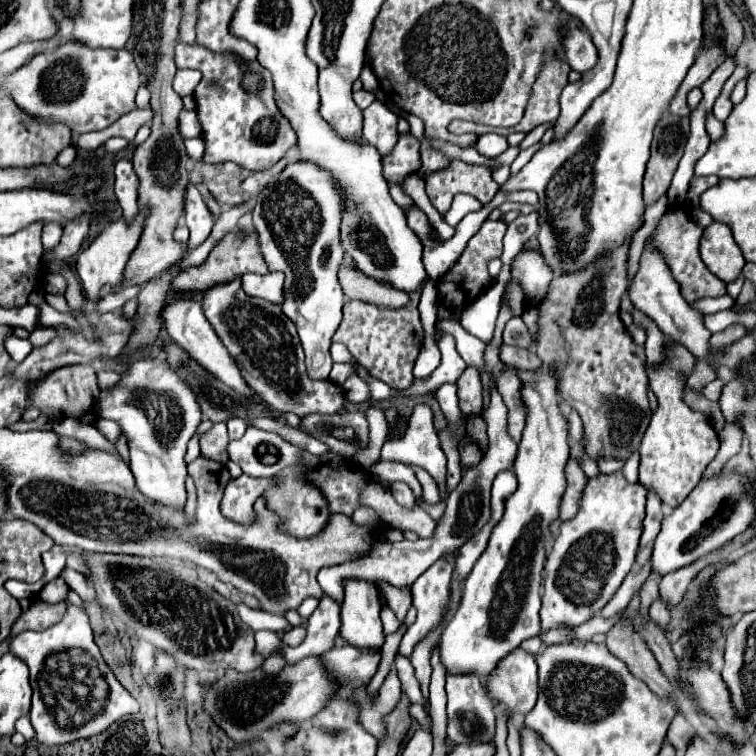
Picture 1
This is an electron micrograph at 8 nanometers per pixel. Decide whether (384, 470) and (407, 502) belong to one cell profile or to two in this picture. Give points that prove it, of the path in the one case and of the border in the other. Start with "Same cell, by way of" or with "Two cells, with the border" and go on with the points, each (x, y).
Two cells, with the border (389, 486), (396, 481), (404, 481), (412, 489), (417, 504)

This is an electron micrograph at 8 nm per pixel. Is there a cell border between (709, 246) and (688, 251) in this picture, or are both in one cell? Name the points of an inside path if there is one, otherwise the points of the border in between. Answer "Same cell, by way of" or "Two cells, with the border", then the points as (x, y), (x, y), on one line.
Two cells, with the border (703, 230), (699, 245), (702, 260), (708, 267), (708, 270), (725, 283)

